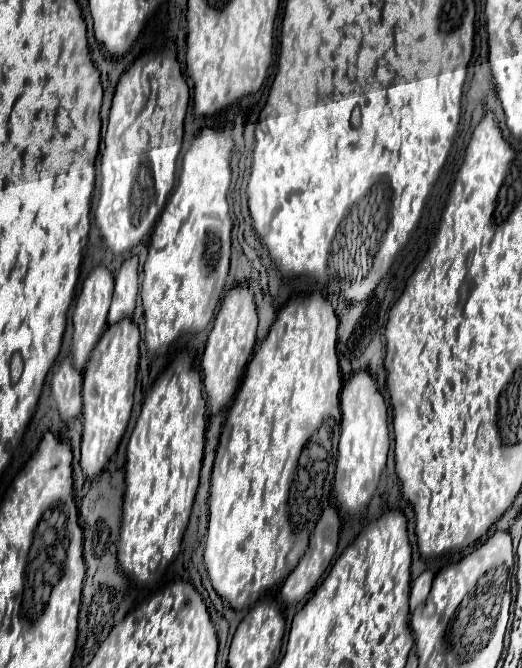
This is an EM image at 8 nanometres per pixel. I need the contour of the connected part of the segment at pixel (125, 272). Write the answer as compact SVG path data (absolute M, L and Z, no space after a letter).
M132 255L120 267L114 277L114 297L108 313L108 323L116 323L124 317L132 317L138 295L138 257Z

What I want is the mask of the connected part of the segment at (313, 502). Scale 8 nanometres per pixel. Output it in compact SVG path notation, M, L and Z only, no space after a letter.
M320 293L290 298L278 311L266 339L254 351L224 421L212 469L204 565L214 591L234 609L254 604L268 588L290 575L306 551L308 537L322 513L320 499L332 457L332 435L340 423L338 393L342 377L336 357L336 327L336 313Z

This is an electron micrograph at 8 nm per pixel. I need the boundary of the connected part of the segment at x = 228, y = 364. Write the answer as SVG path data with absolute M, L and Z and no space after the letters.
M240 283L232 287L230 291L226 291L220 303L220 311L214 319L214 327L208 335L204 355L202 355L202 375L204 375L204 389L206 389L210 413L218 413L232 401L240 385L244 367L256 343L256 325L258 325L256 303L254 303L254 293L250 291L250 287L246 283Z

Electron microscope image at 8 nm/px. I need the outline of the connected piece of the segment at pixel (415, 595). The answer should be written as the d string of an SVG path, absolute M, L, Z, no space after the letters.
M424 571L420 577L416 577L412 581L412 593L410 593L410 611L414 611L418 605L422 605L430 593L430 585L432 585L434 573L432 571Z

